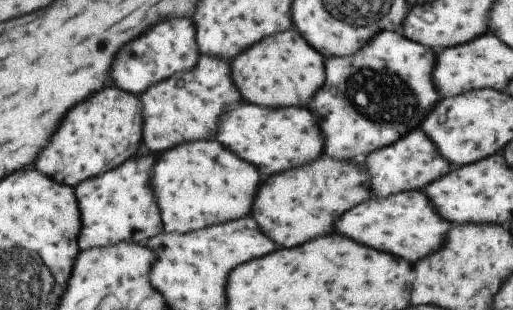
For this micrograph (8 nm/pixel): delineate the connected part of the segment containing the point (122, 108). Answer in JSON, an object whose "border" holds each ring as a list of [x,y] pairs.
{"border":[[[108,86],[98,96],[74,106],[62,128],[58,128],[54,140],[46,150],[40,152],[36,170],[44,172],[58,184],[76,188],[77,184],[95,176],[100,176],[110,169],[115,169],[122,162],[134,156],[142,142],[142,105],[138,96],[124,92],[116,86]]]}

